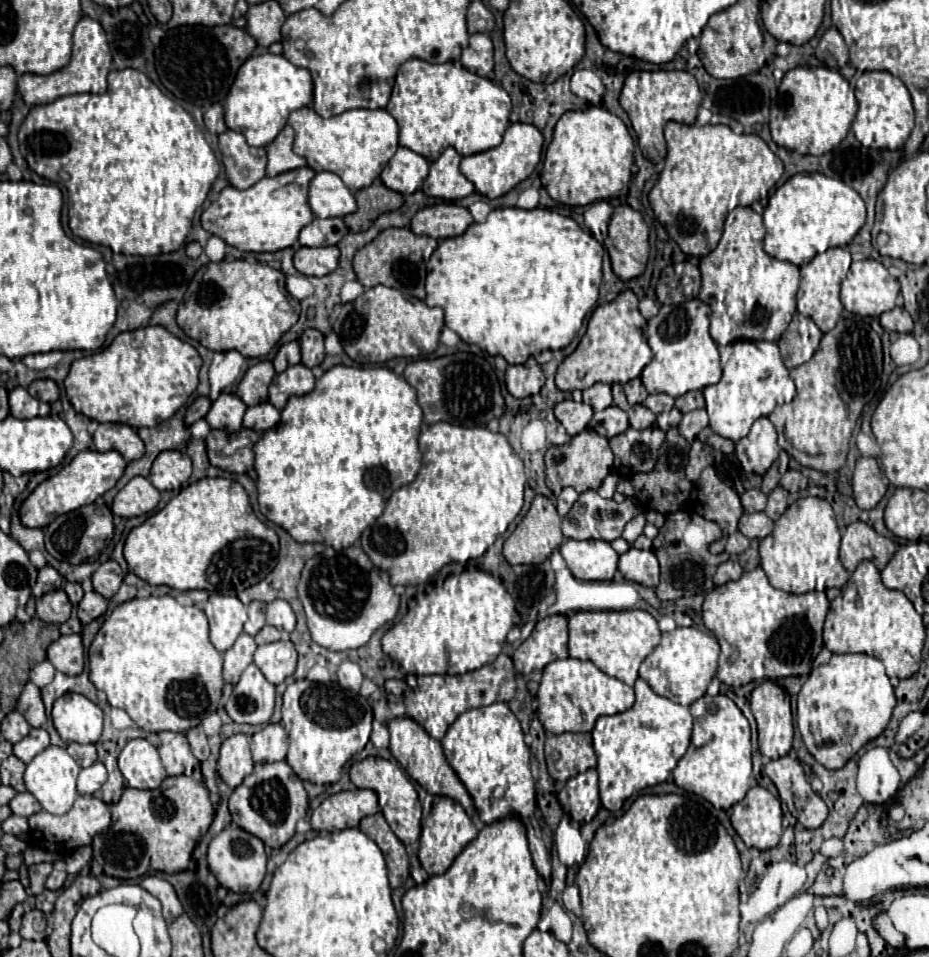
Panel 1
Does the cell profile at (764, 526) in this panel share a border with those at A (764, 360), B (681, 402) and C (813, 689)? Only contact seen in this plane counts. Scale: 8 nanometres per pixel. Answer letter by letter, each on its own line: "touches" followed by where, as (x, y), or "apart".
A: apart
B: apart
C: apart

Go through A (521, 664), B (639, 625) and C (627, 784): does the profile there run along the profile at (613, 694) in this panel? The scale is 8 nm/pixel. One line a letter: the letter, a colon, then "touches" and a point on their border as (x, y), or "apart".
A: touches (553, 660)
B: touches (601, 670)
C: touches (617, 712)

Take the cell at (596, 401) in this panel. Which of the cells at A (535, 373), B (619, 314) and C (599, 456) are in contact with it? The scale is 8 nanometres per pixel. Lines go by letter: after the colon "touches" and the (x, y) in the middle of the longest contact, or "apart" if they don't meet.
A: apart
B: touches (597, 382)
C: apart

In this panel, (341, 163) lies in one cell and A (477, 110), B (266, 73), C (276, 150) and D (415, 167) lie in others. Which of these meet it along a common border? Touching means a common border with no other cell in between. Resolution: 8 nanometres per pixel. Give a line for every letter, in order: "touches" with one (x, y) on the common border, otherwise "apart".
A: touches (396, 124)
B: touches (295, 110)
C: touches (292, 145)
D: touches (388, 161)

